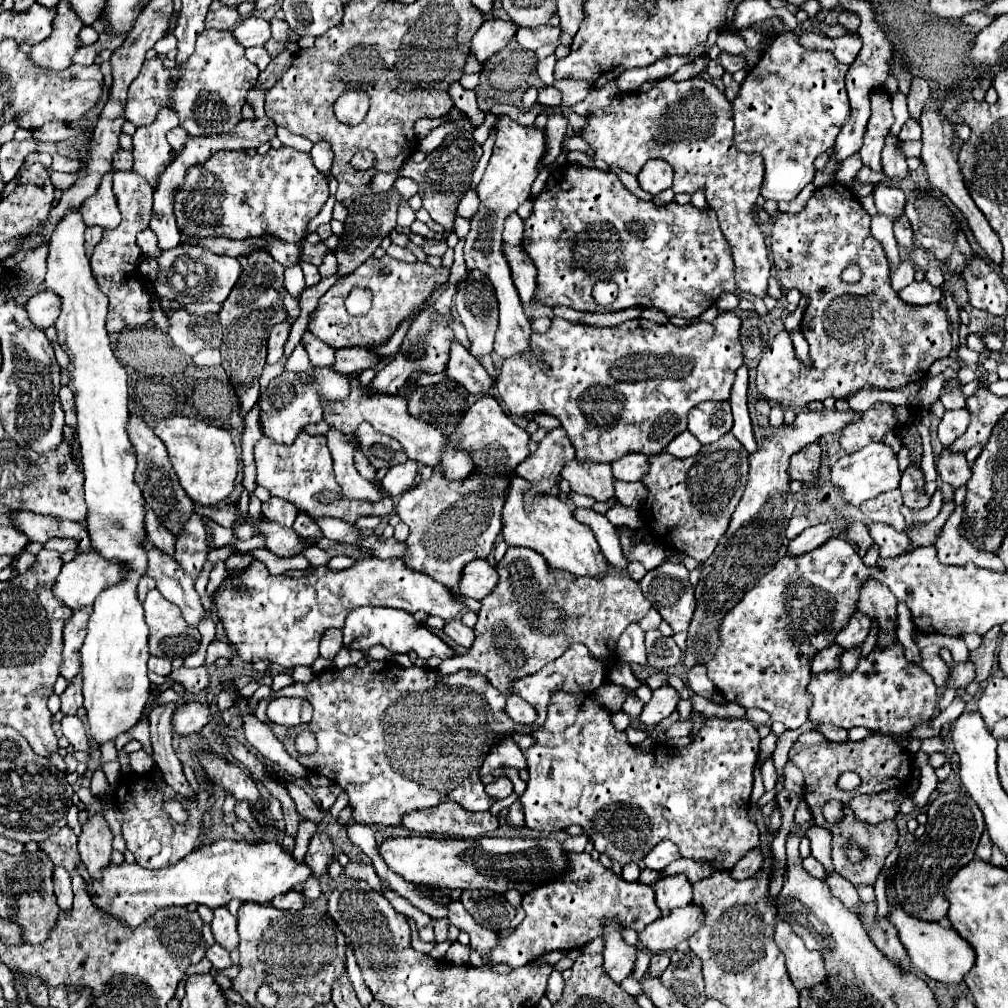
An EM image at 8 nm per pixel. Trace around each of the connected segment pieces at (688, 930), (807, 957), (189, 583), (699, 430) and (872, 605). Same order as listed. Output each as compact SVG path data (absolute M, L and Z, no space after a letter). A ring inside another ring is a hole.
M695 905L675 909L669 917L659 917L655 923L649 923L639 933L639 945L651 953L673 951L681 941L689 939L691 933L701 927L701 921L703 911L699 911Z
M777 923L775 943L787 959L787 971L797 989L813 987L813 983L823 981L823 957L817 951L807 951L803 939L793 933L789 923Z
M147 537L143 539L141 547L147 551L145 573L155 579L157 589L181 609L183 617L187 617L187 623L197 627L205 609L201 607L201 599L193 587L195 579L191 579L171 555L159 551Z
M705 401L689 411L689 433L703 445L715 443L733 427L729 401Z
M867 579L861 589L861 597L857 601L857 609L869 615L871 619L879 621L879 647L887 647L895 639L895 627L897 627L897 599L891 595L889 587L875 579Z

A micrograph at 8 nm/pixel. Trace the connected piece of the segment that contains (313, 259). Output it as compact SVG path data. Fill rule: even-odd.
M303 241L303 255L301 255L301 259L305 259L305 261L309 261L309 263L313 263L313 265L321 265L323 263L323 257L329 253L331 249L323 243L323 241L319 241L317 245L311 245L311 243L307 243L307 241Z

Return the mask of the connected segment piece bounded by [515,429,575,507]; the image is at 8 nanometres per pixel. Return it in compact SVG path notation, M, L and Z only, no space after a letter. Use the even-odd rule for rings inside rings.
M551 429L539 443L539 449L515 469L519 477L531 483L531 489L525 495L527 507L533 503L535 493L547 493L557 483L559 471L571 459L575 459L575 447L567 433L563 429Z

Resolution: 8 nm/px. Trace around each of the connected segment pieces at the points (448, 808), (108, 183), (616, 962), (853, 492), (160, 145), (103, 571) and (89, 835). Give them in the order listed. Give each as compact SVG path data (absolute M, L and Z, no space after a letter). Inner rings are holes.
M441 803L423 811L411 811L403 817L401 825L417 833L435 833L439 837L475 839L491 835L497 829L497 817L489 811L471 813L457 803Z
M107 173L103 177L95 195L91 195L79 211L81 211L81 217L83 217L87 227L99 225L101 229L113 229L121 223L121 213L119 213L117 199L115 199L115 193L113 193L111 173Z
M611 921L611 923L607 923L607 935L603 935L605 937L603 969L617 985L621 985L621 981L633 973L637 953L639 953L637 945L627 945L621 939L621 931L623 931L623 927L619 927L615 921Z
M871 443L857 453L843 455L831 467L831 485L841 493L841 497L847 503L851 503L855 507L859 507L867 499L873 499L875 495L897 489L899 479L901 479L901 471L897 465L897 457L895 457L893 449L885 443Z
M161 107L151 125L139 127L133 135L133 171L143 175L149 183L159 179L159 173L171 163L171 145L165 133L179 125L175 109Z
M83 551L61 567L55 595L69 609L93 605L101 591L121 583L123 577L125 567L117 559L103 559L95 551Z
M95 813L83 823L79 835L79 855L89 875L101 875L101 867L111 863L113 833L101 813Z

